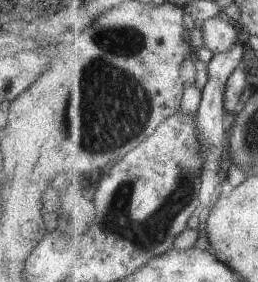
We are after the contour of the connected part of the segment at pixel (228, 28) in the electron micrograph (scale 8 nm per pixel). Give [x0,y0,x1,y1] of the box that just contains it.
[204,16,240,55]

